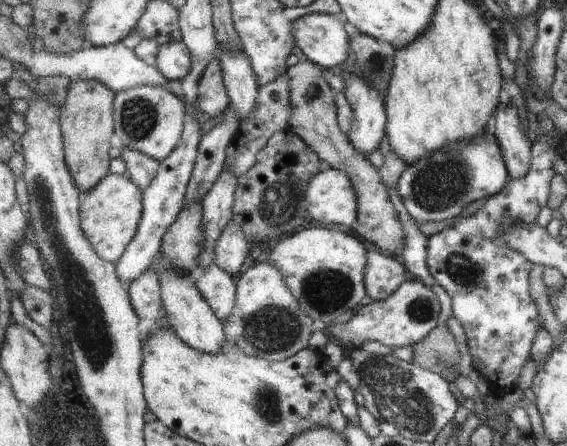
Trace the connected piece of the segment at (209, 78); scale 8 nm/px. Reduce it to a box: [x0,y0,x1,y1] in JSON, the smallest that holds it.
[199,56,231,119]

